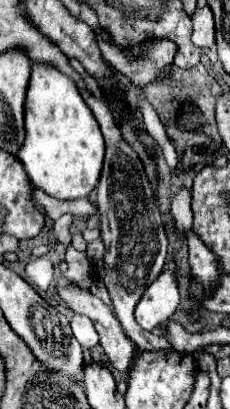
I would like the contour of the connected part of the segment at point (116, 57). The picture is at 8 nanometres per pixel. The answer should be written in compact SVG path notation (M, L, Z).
M96 34L96 42L98 42L98 48L100 48L104 60L108 60L118 72L122 72L126 78L130 78L134 82L134 86L140 90L156 78L156 72L160 72L164 66L172 64L174 54L176 54L176 44L172 44L172 40L166 40L166 38L154 40L138 56L124 54L114 44L106 42L100 34Z

